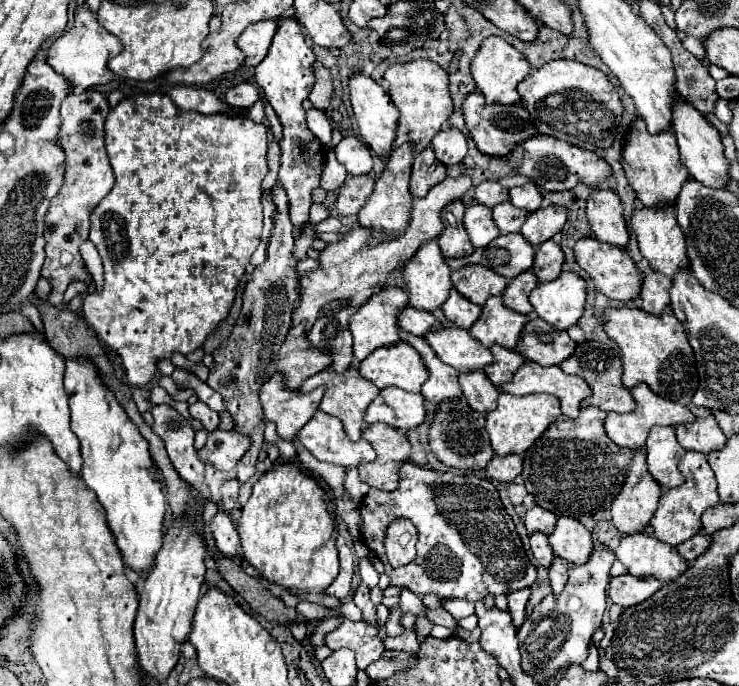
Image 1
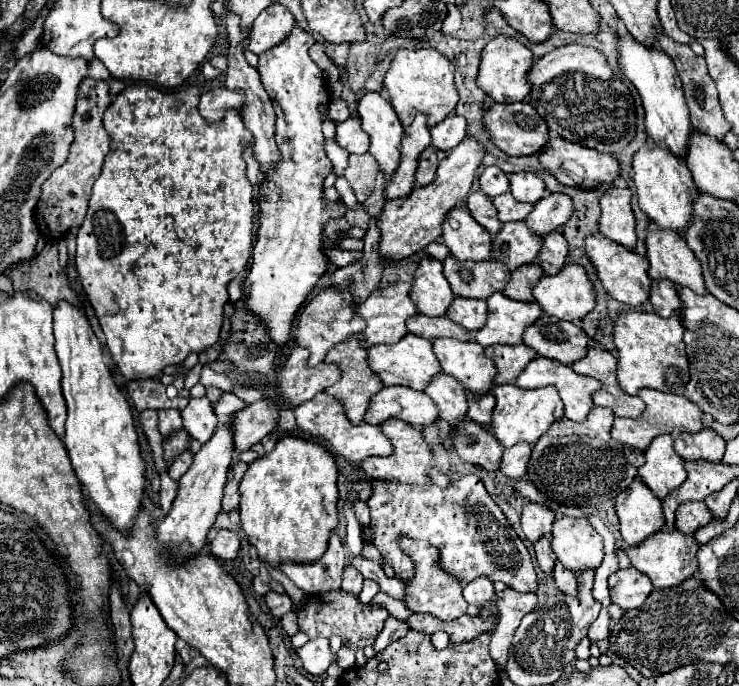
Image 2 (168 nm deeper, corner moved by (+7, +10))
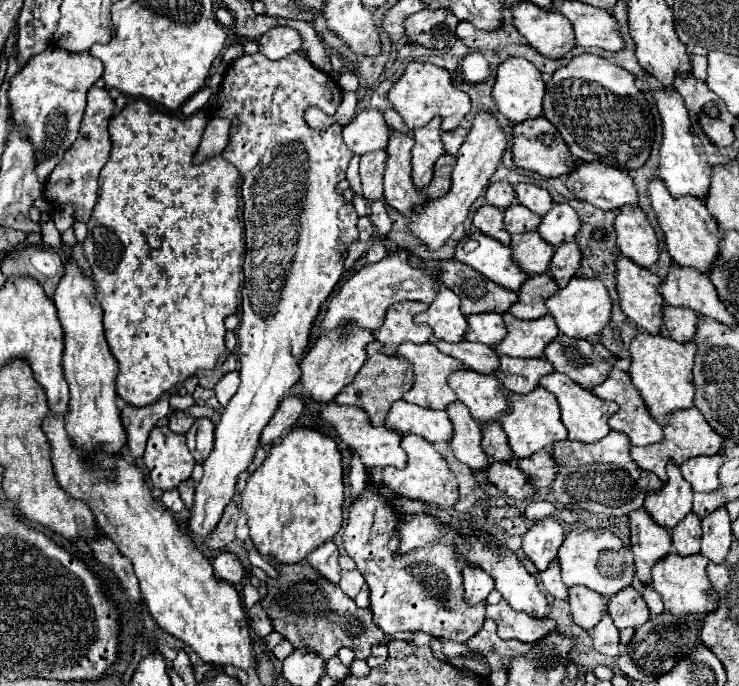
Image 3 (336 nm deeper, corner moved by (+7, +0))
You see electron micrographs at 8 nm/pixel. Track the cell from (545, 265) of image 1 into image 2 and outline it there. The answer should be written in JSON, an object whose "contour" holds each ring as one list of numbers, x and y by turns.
{"contour":[[551,232,543,240,543,248,539,252,539,264,543,266,547,276,557,274,567,264,567,240,561,232]]}

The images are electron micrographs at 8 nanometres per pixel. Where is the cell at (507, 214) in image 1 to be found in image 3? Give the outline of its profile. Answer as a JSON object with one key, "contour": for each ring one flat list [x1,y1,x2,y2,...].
{"contour":[[511,204,509,208,505,208,503,214,505,214,503,222,505,222,505,228,509,234,521,234,521,232,535,230,541,220,541,216,537,216,523,204]]}

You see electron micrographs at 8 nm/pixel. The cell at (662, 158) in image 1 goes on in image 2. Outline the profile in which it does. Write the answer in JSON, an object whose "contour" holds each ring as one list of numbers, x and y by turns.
{"contour":[[649,142,643,146,633,160,633,182,637,186,641,210,663,230,673,230,683,234,693,218,693,202,699,190,691,178,687,164,677,160,663,144]]}

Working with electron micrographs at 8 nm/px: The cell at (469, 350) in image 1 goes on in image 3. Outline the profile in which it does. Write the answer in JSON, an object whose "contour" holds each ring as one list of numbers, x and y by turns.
{"contour":[[455,370,447,378,451,390,457,394,471,416,481,422,499,420,509,410,509,392,491,374,481,374,477,370]]}

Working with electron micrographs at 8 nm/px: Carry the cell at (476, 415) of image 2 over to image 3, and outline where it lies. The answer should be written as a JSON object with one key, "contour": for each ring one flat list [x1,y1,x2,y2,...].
{"contour":[[481,422,481,434,483,452,491,460,513,460,511,448,507,448,507,436,503,436,503,428,499,422]]}

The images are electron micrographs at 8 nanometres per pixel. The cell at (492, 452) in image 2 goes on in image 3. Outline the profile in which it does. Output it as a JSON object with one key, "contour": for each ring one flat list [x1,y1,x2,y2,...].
{"contour":[[491,462,485,474,489,484,493,484,499,492,509,498,527,500,535,494,535,488,527,482,525,474,521,474,513,462]]}

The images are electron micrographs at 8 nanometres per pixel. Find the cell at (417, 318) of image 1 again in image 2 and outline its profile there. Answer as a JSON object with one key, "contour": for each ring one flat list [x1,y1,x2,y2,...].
{"contour":[[417,314,407,322,407,328,409,328,409,332,413,332,421,338,427,338,427,340,435,340,435,338,455,338,461,342,471,340,469,330,451,322,447,316,445,318,429,318,429,316]]}

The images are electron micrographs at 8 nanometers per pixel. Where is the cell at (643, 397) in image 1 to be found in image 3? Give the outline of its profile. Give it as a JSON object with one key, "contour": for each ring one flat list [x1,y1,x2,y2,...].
{"contour":[[687,408,687,410,675,410,667,414,667,426,663,426,663,440,651,446,631,446,631,458,637,462,637,466,641,466,643,470,649,470,653,474,657,474,661,480,667,480,665,474,665,464,669,460,675,460,675,464,681,464,683,460,691,458,691,456,699,456,699,454,717,454,719,448,723,444,723,438,709,426,705,424,705,418,701,416,701,412,697,412,697,408]]}

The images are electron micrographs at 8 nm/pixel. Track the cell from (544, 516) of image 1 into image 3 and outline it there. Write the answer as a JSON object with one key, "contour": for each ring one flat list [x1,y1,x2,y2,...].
{"contour":[[553,518,537,520,523,534,523,552,533,560,539,572,547,568,547,564,557,556,563,536,565,536,563,526]]}

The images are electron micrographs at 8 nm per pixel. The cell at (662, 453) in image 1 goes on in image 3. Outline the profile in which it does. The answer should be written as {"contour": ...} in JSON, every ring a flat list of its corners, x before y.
{"contour":[[667,464,667,482,657,490,649,490,645,494,645,510,653,516,653,520,663,528,673,528,679,524,689,512,693,502,693,490,683,480,679,466]]}

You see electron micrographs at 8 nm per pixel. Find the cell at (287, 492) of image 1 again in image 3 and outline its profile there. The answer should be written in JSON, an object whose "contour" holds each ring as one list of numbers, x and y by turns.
{"contour":[[293,428,277,446,271,448,265,462,249,476,241,492,241,510,247,516,249,538,261,556,273,558,277,564,295,564,305,560,315,548,333,538,343,524,343,468,337,444,309,428]]}

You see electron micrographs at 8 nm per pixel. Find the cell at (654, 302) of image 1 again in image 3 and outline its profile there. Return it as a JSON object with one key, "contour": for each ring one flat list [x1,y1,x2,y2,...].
{"contour":[[663,306,663,326,673,340,693,340,699,316,683,306]]}

